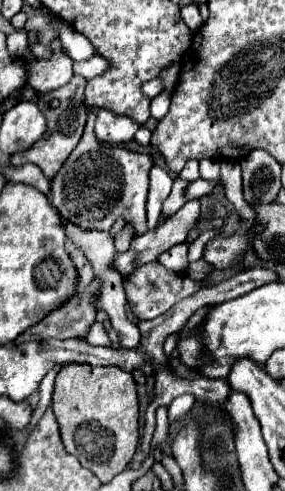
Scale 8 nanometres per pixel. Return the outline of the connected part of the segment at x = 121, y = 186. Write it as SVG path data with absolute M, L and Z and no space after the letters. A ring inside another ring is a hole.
M90 114L82 140L72 150L58 174L52 178L50 202L64 220L80 226L82 230L110 230L118 218L124 218L126 226L116 234L114 242L116 252L126 252L132 238L148 230L146 194L148 172L152 164L152 156L148 154L138 154L124 146L100 142L94 134L94 114Z

